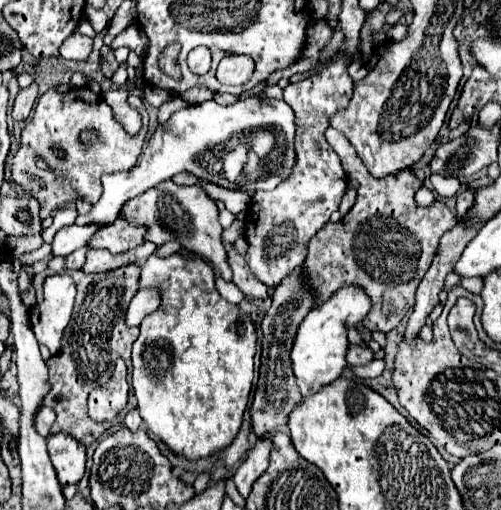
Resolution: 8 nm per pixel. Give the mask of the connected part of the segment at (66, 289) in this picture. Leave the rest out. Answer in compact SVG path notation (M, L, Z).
M50 274L44 282L44 302L38 304L38 314L30 316L36 340L52 354L60 352L60 336L70 322L74 296L74 280L68 274Z

